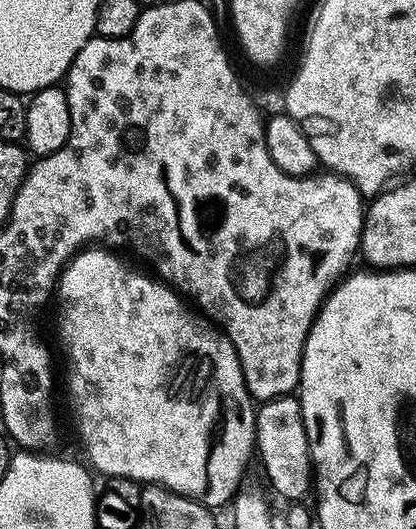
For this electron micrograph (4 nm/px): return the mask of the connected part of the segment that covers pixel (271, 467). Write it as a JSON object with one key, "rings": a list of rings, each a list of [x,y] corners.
{"rings":[[[299,396],[271,397],[256,410],[256,453],[264,464],[264,473],[272,489],[288,503],[300,503],[314,489],[310,443],[306,439],[306,423],[302,419]]]}

